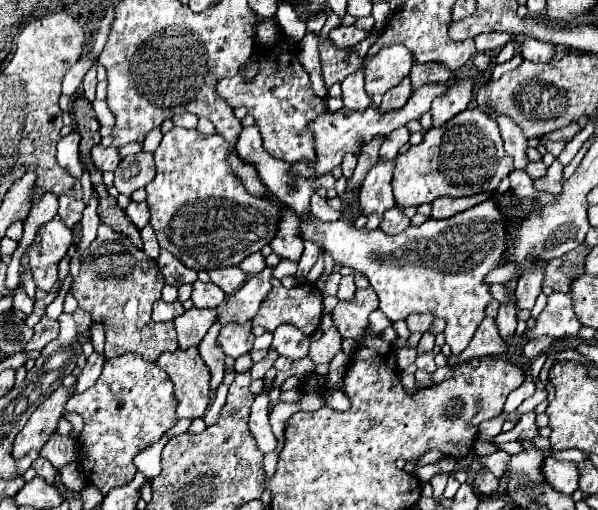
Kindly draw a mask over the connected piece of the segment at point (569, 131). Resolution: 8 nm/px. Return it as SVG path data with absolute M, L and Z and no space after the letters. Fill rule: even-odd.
M572 123L567 127L552 131L546 136L542 136L540 138L540 142L546 142L546 140L553 140L553 141L558 141L558 140L564 140L566 142L570 142L576 133L580 131L580 126L578 123Z

